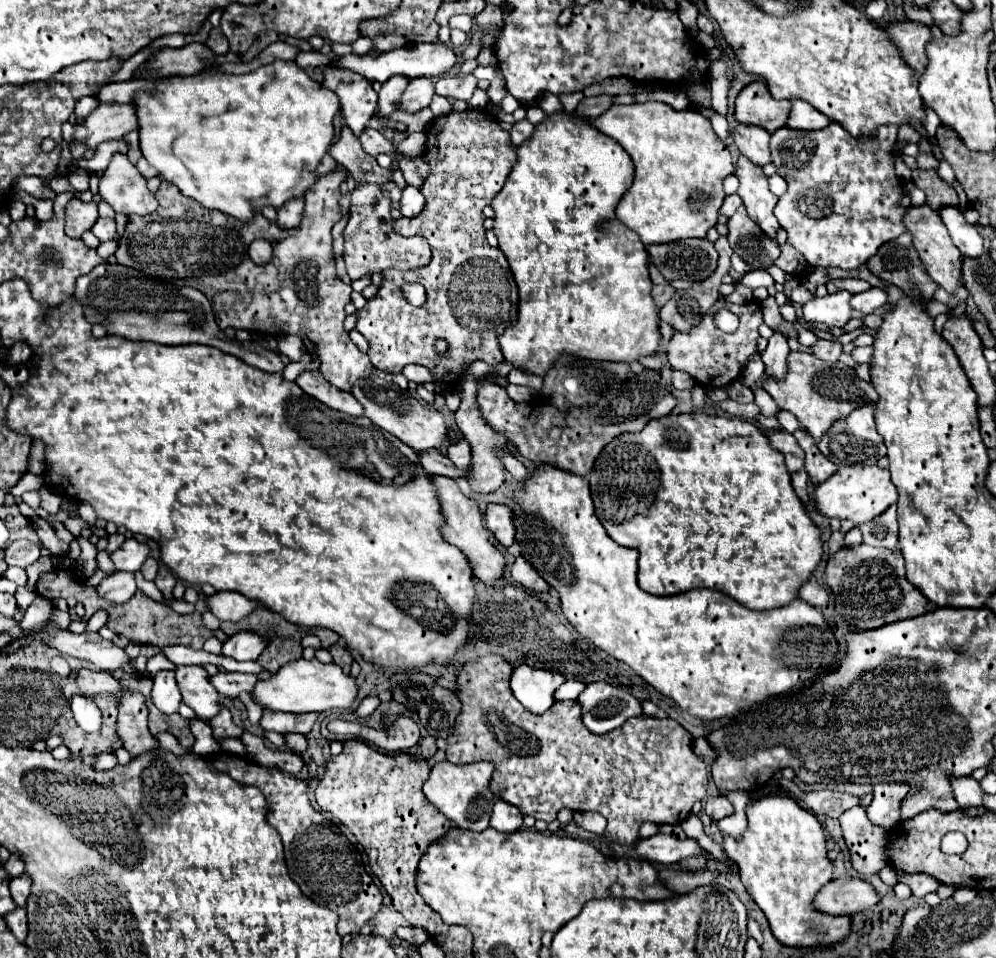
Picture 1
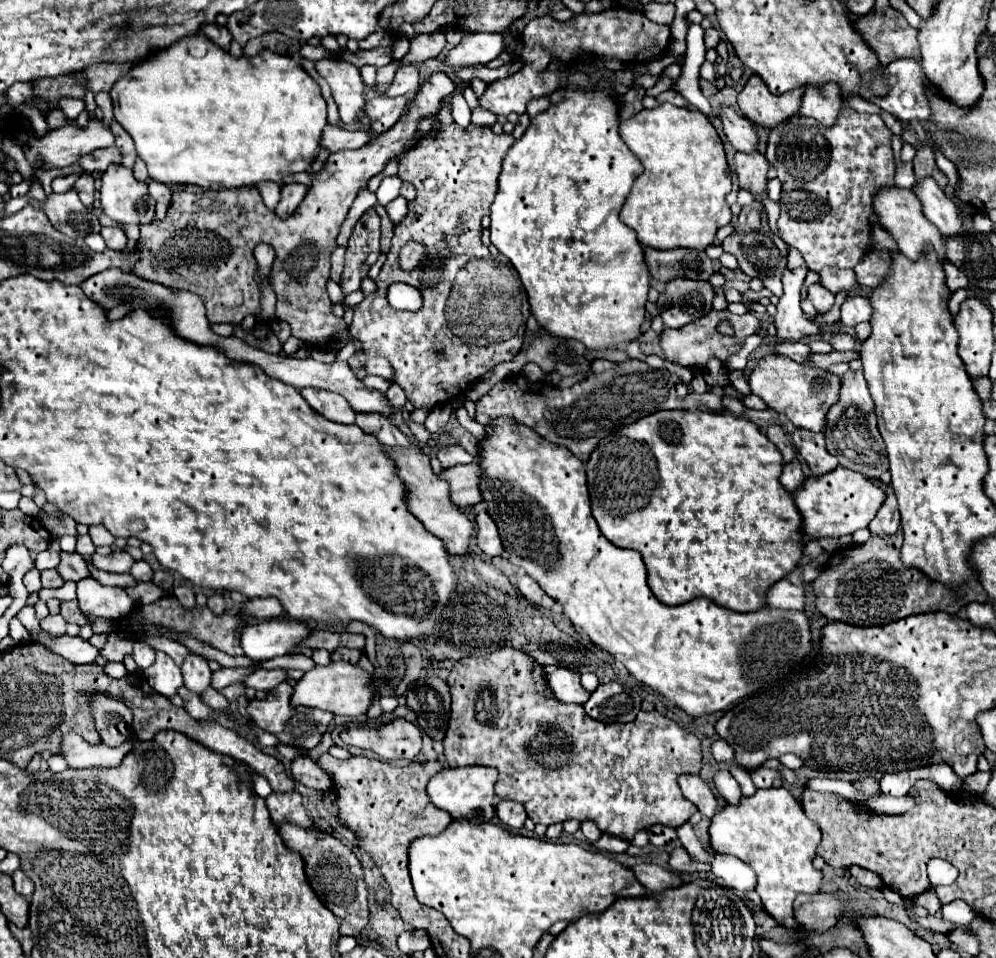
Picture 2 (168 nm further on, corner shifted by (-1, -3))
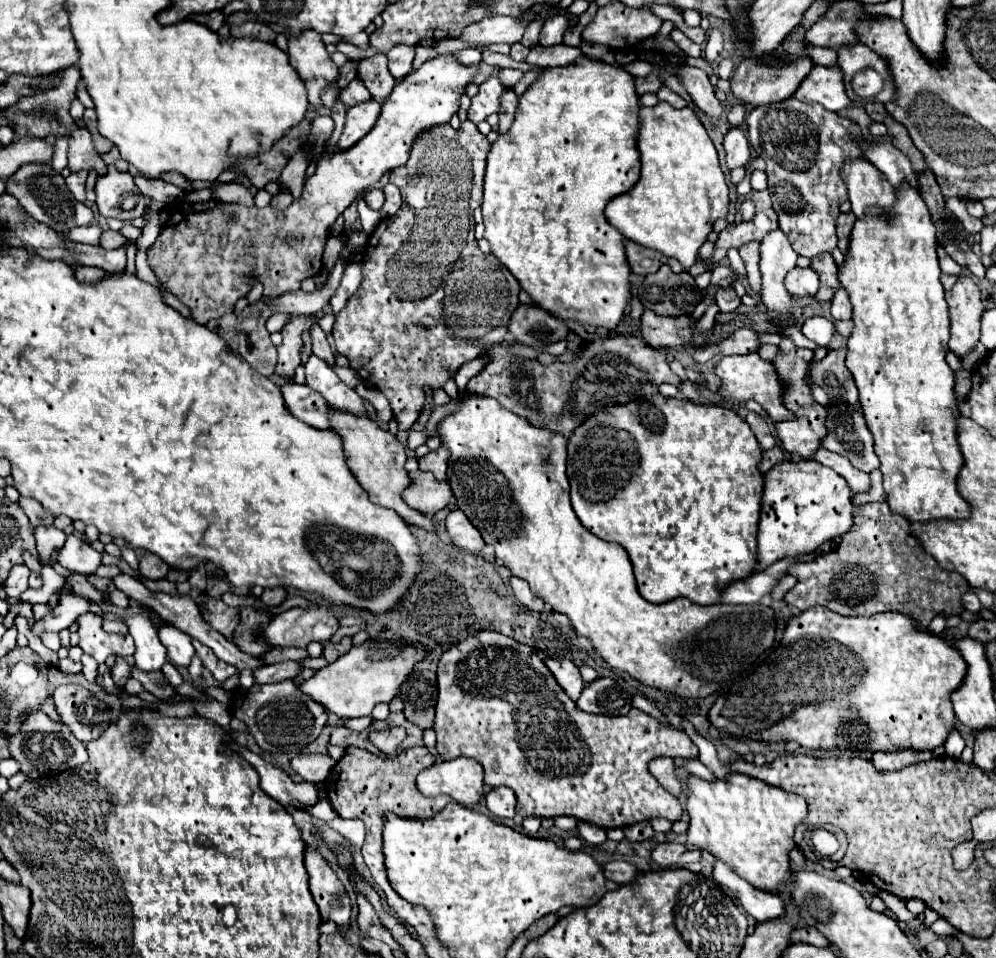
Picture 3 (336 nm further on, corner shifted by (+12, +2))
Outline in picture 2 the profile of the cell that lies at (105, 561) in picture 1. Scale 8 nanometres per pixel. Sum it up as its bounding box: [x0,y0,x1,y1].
[173,585,196,609]

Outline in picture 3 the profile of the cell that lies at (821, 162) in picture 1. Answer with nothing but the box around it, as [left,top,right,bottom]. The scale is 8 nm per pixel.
[746,98,864,258]

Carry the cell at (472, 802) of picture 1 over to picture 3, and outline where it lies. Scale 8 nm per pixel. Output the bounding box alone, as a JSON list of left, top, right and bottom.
[418,758,484,808]

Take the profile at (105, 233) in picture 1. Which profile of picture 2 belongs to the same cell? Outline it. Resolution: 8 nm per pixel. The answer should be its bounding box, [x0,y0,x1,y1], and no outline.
[101,227,127,251]

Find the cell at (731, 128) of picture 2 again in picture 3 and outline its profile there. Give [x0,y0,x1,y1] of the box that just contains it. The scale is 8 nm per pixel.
[678,66,724,118]

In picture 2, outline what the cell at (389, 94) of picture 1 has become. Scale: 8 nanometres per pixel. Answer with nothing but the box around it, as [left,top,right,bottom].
[387,65,419,97]

